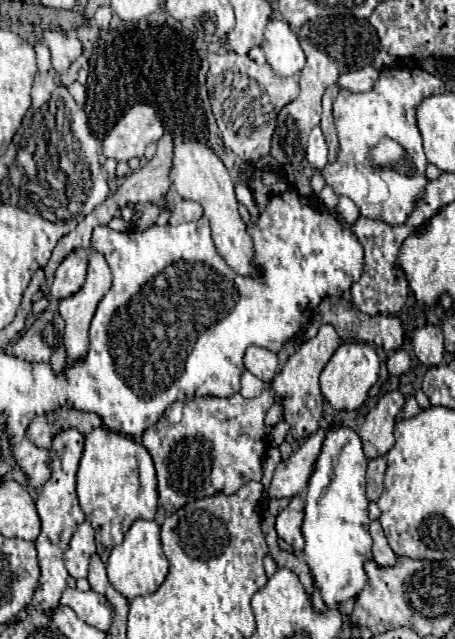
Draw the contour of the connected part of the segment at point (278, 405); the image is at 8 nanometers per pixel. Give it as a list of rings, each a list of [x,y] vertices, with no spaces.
[[[278,400],[278,402],[274,402],[274,404],[272,404],[272,408],[270,408],[270,410],[268,410],[268,414],[266,414],[266,424],[270,424],[270,426],[278,424],[278,422],[282,420],[282,410],[284,410],[282,402],[280,402],[280,400]]]

